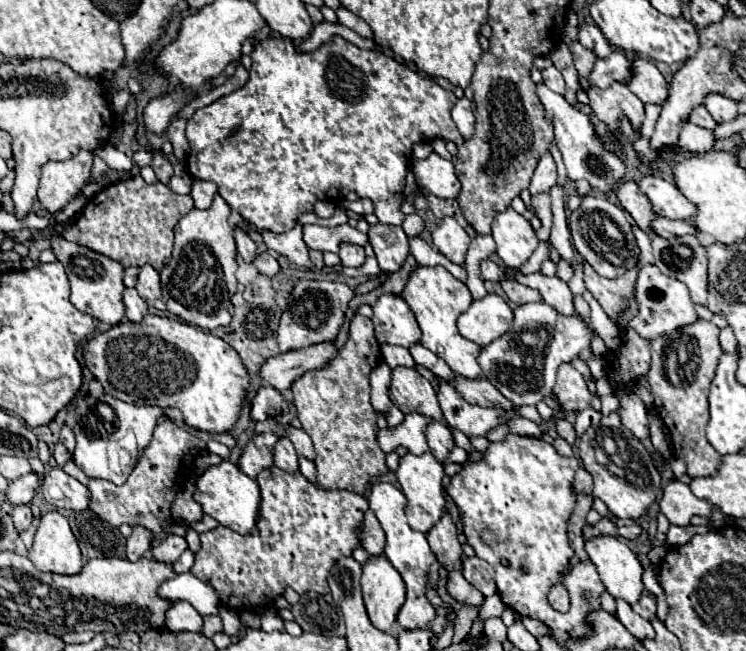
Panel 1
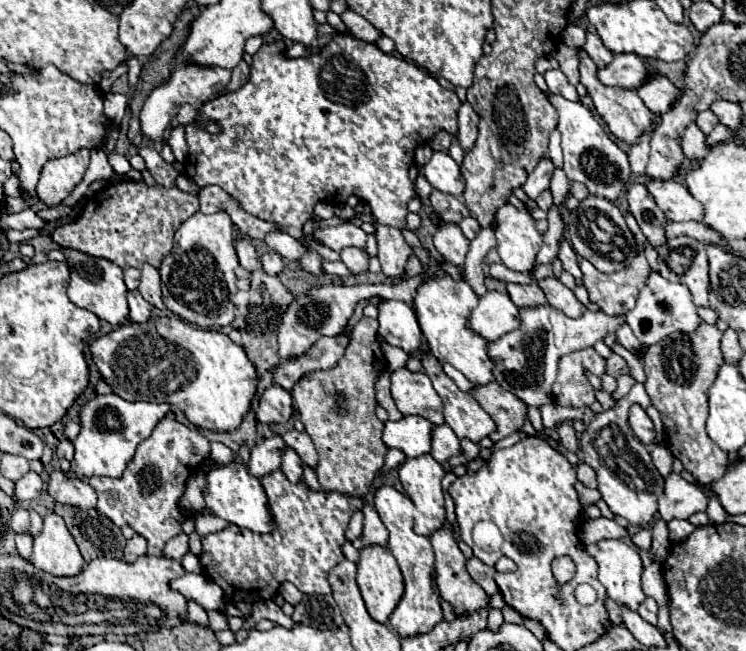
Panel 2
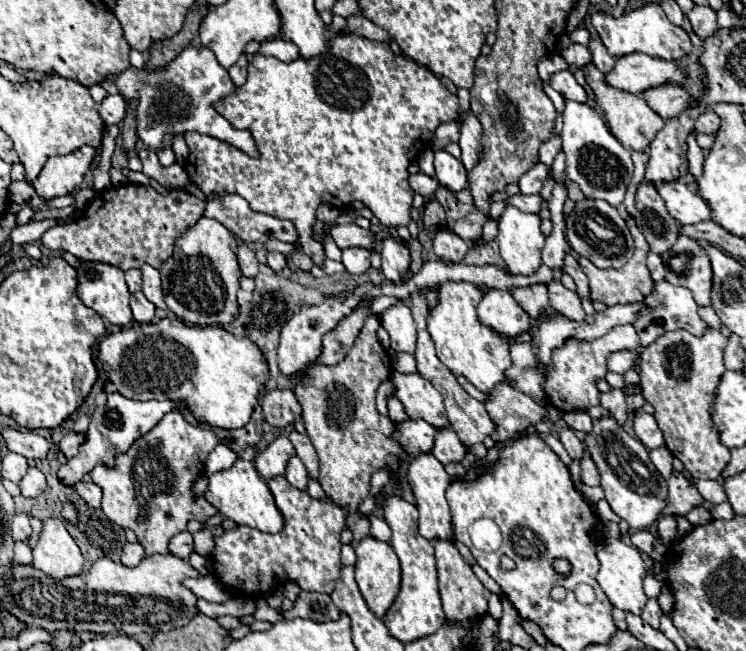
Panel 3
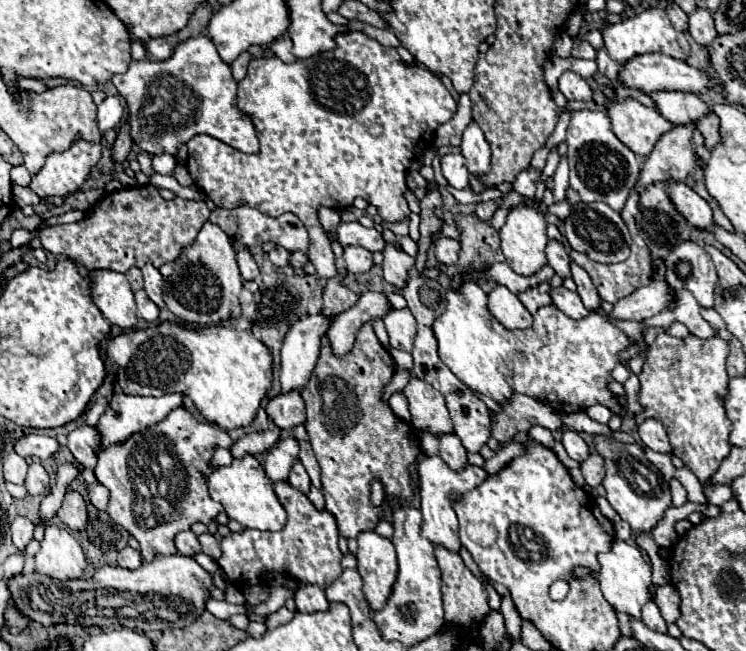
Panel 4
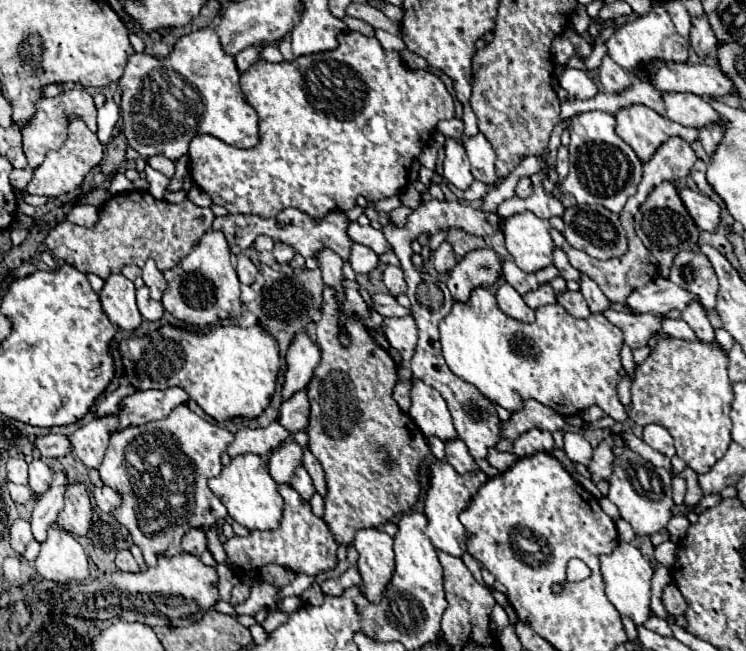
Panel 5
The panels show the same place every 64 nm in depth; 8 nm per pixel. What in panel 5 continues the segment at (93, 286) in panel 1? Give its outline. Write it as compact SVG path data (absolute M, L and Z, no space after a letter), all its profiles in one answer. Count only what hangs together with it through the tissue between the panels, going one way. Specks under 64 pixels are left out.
M114 274L104 282L104 288L100 292L100 302L108 318L124 330L134 332L144 322L136 306L136 288L122 274Z

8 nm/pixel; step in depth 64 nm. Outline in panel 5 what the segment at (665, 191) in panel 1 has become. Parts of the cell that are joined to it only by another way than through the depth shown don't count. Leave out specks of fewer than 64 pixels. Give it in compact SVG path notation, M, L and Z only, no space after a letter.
M682 188L680 194L682 194L682 200L684 200L690 216L698 224L698 228L706 230L706 232L716 232L720 226L720 212L722 212L720 206L712 198L704 196L700 192L694 192L690 188Z

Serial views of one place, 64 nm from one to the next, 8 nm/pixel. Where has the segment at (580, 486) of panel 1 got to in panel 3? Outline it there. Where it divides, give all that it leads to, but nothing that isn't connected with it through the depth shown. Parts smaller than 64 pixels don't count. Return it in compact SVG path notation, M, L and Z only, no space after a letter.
M584 456L580 460L580 468L582 468L582 482L586 486L598 486L600 484L600 472L598 472L598 468L590 456Z

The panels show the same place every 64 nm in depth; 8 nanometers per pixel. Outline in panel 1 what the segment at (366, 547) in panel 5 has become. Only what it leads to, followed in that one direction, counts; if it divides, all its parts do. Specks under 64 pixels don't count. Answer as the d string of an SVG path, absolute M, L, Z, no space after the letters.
M370 556L362 564L360 584L372 624L382 632L392 632L394 616L406 598L406 588L400 572L386 556Z

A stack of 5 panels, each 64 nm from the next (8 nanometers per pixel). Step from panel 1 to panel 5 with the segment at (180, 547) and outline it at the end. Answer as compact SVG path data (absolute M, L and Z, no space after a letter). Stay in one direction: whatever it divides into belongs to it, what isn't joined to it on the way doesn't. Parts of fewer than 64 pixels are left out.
M194 528L194 530L190 530L190 532L184 536L184 540L182 540L182 548L184 548L184 552L188 552L188 554L196 554L196 556L200 556L200 554L208 548L206 532L204 532L202 528Z

